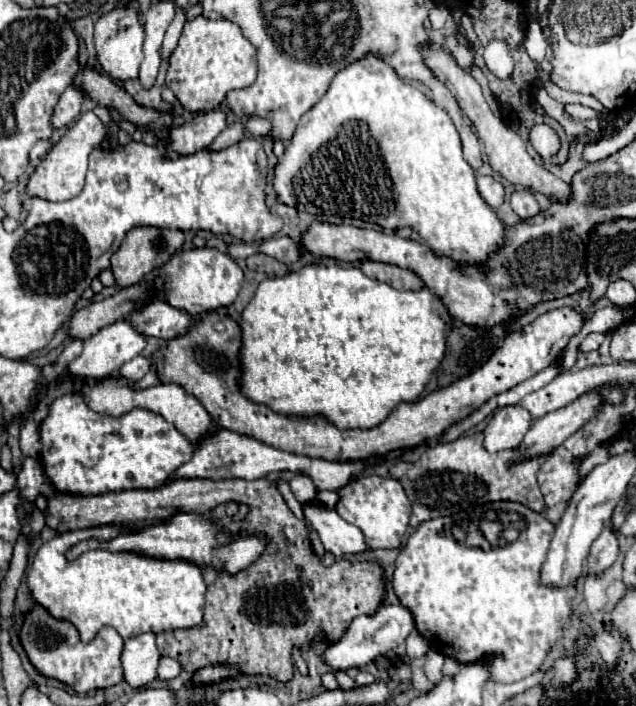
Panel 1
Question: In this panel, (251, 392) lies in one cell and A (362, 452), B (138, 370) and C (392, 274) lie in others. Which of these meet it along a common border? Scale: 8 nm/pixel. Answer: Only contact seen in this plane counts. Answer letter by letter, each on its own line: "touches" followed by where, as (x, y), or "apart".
A: touches (300, 415)
B: apart
C: touches (386, 282)

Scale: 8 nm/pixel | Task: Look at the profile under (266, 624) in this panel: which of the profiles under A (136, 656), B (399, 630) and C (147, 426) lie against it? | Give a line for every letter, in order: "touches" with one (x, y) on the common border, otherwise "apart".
A: touches (157, 646)
B: touches (352, 621)
C: touches (113, 491)

